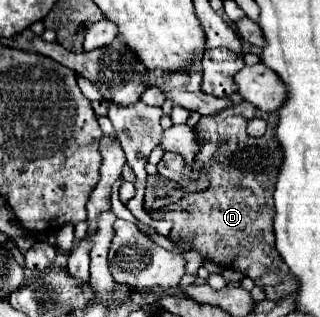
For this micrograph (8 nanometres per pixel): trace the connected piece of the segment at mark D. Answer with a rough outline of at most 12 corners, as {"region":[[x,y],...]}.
{"region":[[242,107],[202,117],[190,175],[192,211],[162,209],[170,237],[242,271],[266,297],[296,291],[274,245],[278,113],[248,137]]}

